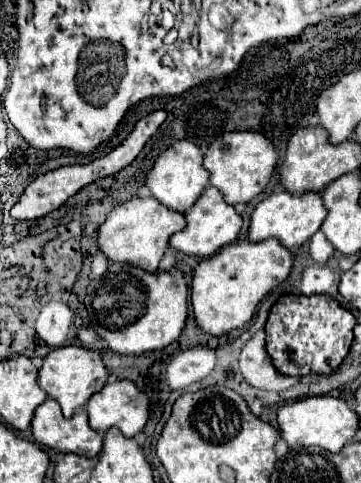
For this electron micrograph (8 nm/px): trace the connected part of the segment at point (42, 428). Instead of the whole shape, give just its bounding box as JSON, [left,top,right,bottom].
[31,398,103,458]

